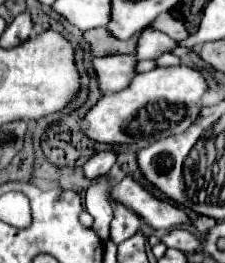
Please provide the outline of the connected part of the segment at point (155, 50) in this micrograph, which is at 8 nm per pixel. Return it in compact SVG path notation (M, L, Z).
M146 29L140 35L138 41L138 51L134 53L138 57L138 61L142 59L158 59L162 53L174 51L180 43L176 39L172 39L170 35L164 35L162 31L156 29Z

